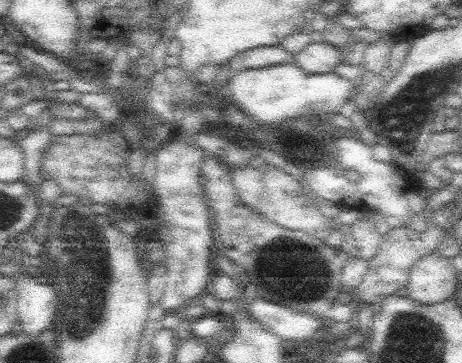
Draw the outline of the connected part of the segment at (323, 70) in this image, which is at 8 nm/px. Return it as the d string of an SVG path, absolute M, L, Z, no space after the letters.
M316 37L297 56L293 56L293 62L307 74L327 74L342 62L339 49Z

